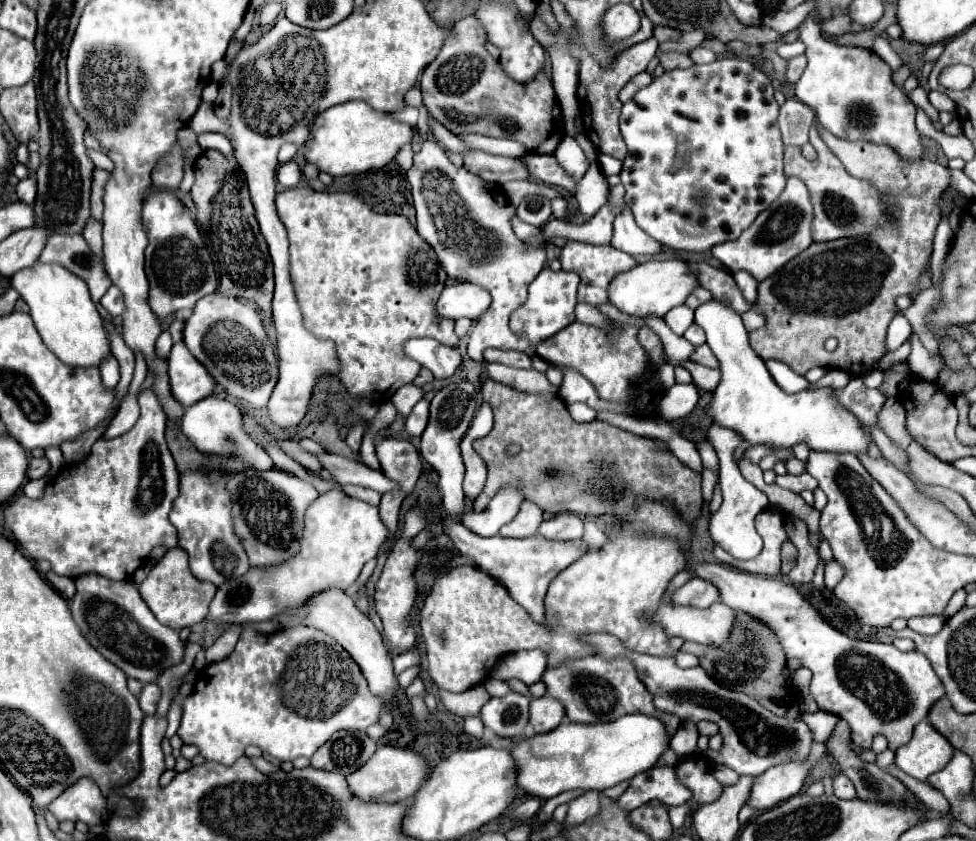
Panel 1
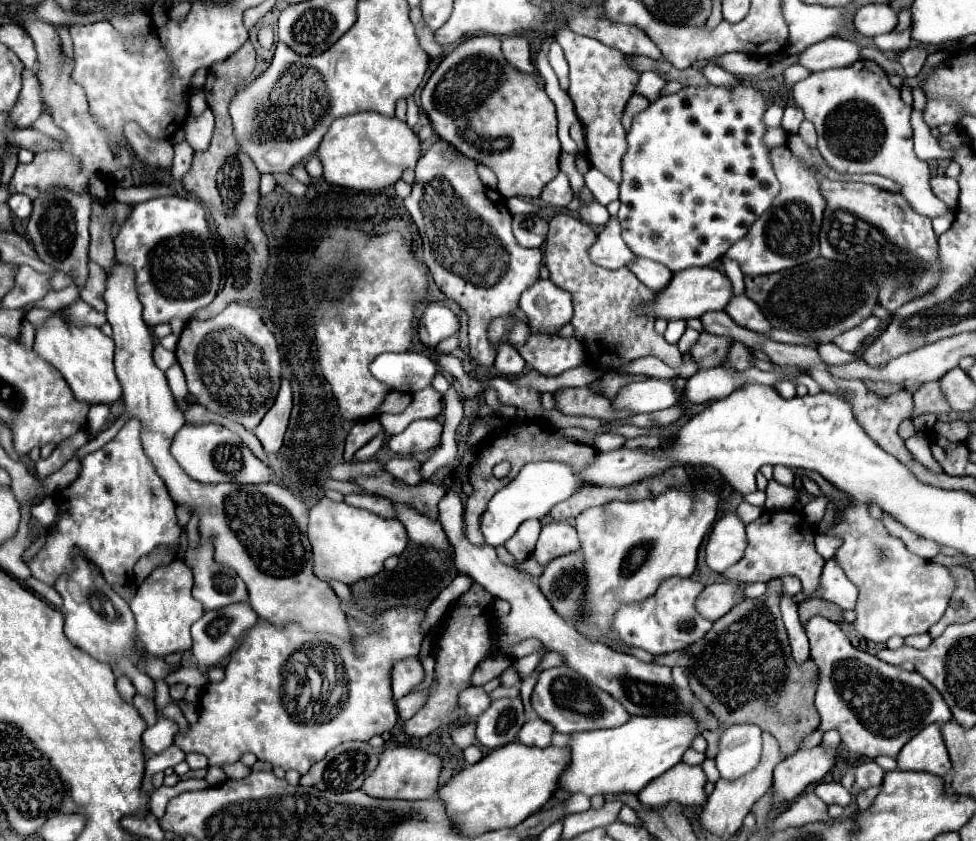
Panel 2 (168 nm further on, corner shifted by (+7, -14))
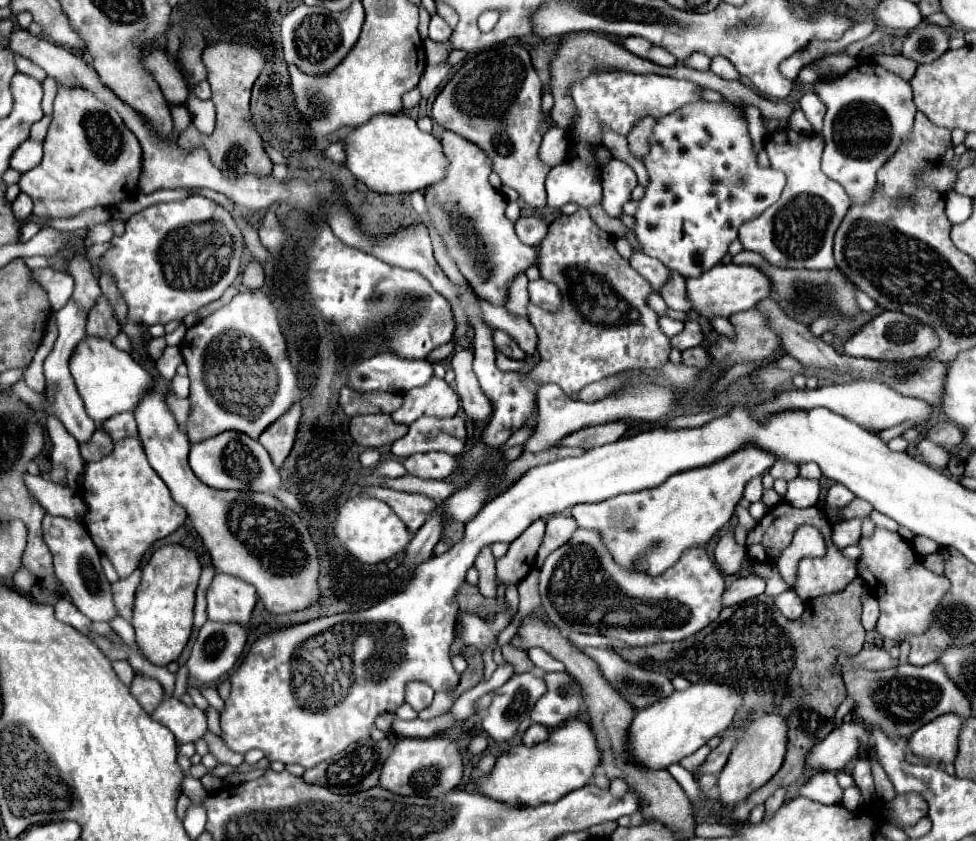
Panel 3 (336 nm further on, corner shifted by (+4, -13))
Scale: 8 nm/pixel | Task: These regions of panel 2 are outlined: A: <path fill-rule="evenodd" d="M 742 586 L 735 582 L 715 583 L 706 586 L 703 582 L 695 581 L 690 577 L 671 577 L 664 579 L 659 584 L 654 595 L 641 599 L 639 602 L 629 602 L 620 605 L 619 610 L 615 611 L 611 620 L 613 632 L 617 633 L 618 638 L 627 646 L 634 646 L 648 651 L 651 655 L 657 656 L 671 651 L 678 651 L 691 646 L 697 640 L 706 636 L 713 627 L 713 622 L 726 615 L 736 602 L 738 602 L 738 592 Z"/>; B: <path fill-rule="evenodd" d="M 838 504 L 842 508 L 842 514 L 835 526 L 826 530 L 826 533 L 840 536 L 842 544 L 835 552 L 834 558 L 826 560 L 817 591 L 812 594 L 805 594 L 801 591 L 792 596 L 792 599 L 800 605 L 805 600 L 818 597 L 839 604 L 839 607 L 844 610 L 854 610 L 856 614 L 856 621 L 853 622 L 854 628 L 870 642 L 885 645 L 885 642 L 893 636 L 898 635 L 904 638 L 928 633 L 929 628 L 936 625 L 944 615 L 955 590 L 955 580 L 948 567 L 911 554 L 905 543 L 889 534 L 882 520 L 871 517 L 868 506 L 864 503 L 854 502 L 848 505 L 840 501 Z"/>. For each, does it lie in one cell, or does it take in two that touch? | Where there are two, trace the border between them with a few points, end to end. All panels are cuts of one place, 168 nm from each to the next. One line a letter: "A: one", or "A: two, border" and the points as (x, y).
A: two, border (706, 586), (696, 597), (694, 607), (712, 622)
B: two, border (834, 557), (843, 574), (858, 590), (854, 610)

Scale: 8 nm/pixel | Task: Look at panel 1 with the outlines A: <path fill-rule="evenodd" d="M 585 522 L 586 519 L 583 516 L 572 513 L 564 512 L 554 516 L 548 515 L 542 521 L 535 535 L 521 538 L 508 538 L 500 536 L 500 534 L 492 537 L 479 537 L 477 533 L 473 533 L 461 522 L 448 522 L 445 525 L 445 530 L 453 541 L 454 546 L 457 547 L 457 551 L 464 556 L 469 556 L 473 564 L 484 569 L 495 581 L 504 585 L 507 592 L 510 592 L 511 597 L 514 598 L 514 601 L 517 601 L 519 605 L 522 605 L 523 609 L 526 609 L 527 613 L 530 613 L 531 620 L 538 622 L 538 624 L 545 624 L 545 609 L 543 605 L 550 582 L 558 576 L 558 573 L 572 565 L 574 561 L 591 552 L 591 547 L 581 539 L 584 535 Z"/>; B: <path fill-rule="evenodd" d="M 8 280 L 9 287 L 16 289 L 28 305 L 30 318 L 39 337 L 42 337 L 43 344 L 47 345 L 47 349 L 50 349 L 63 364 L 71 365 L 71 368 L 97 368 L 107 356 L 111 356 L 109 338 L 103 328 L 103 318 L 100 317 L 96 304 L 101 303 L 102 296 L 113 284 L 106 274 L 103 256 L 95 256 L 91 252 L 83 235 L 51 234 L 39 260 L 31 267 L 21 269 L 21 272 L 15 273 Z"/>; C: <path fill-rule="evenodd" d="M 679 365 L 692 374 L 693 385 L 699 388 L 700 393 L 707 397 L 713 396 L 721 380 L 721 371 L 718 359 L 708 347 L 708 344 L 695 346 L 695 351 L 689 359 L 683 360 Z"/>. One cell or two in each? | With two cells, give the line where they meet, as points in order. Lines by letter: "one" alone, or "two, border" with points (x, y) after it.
A: two, border (537, 532), (550, 539), (580, 539)
B: two, border (38, 260), (43, 263), (58, 263), (79, 276), (85, 283), (91, 300), (95, 304)
C: two, border (689, 359), (704, 365), (718, 369)

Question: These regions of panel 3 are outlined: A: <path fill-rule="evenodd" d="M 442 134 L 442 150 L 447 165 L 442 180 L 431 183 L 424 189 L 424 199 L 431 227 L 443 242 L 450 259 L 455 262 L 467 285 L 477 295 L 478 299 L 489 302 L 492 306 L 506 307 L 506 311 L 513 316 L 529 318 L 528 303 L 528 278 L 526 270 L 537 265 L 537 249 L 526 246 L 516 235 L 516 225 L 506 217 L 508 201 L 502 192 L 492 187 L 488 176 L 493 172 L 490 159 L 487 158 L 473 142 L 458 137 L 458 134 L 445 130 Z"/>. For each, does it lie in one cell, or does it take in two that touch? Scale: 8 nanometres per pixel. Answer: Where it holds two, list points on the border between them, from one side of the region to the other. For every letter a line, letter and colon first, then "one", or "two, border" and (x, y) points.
A: two, border (524, 273), (521, 272), (509, 285), (504, 303), (505, 306)

